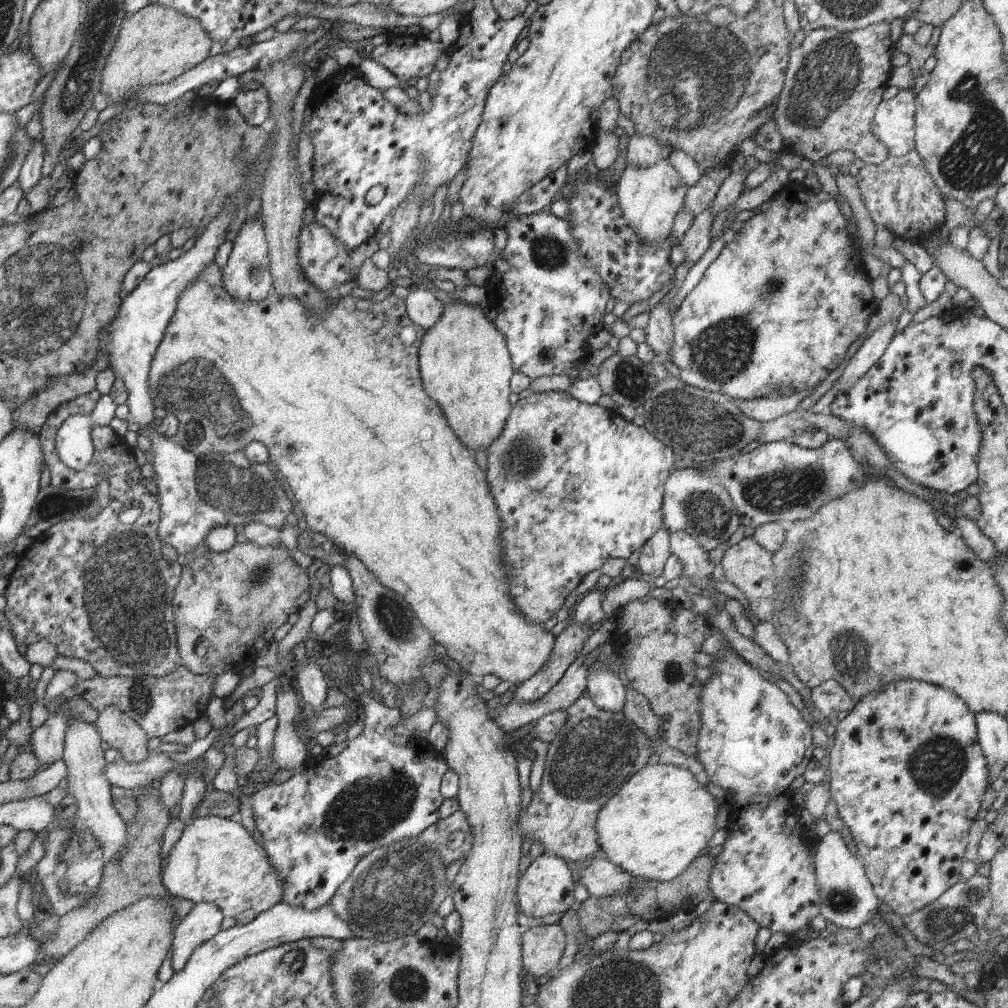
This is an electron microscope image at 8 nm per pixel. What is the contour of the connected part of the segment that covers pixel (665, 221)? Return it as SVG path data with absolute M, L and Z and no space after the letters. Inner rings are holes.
M664 158L650 168L627 164L624 174L617 182L616 198L622 218L630 224L630 230L634 230L642 244L650 244L671 238L675 217L684 207L688 190L688 186L670 166L668 159Z

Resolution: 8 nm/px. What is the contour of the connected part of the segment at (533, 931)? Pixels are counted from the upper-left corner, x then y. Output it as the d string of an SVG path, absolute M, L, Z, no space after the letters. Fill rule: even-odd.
M559 924L525 928L521 934L523 967L530 977L542 982L556 971L565 946L565 933Z

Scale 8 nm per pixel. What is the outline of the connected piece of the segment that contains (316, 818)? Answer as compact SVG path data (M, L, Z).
M365 691L357 696L356 702L362 710L364 710L364 718L366 726L364 732L350 743L337 756L319 756L312 760L311 763L304 764L289 780L282 782L282 784L269 783L264 788L256 790L251 796L252 811L254 812L254 822L256 824L256 833L266 850L267 858L270 864L274 866L278 878L282 878L284 882L284 896L282 896L282 903L290 904L290 906L302 906L304 910L318 910L320 906L329 903L329 901L336 894L336 890L342 886L350 874L358 866L358 862L365 858L370 852L384 846L392 846L396 842L402 840L412 839L418 834L421 834L426 828L429 828L437 822L440 817L438 808L442 805L443 797L441 796L440 786L444 774L448 772L446 760L429 742L423 740L415 740L405 736L398 736L394 733L393 722L399 720L401 714L398 709L390 709L381 704L373 694Z

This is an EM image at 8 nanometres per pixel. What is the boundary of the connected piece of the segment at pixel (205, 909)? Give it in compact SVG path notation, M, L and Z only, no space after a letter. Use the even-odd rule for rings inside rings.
M210 902L196 904L175 928L172 938L172 968L174 973L186 967L190 954L206 940L221 932L222 910Z

